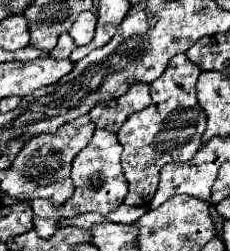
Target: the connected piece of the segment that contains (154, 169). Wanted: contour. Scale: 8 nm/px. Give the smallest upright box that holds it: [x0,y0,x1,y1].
[117,55,207,207]

